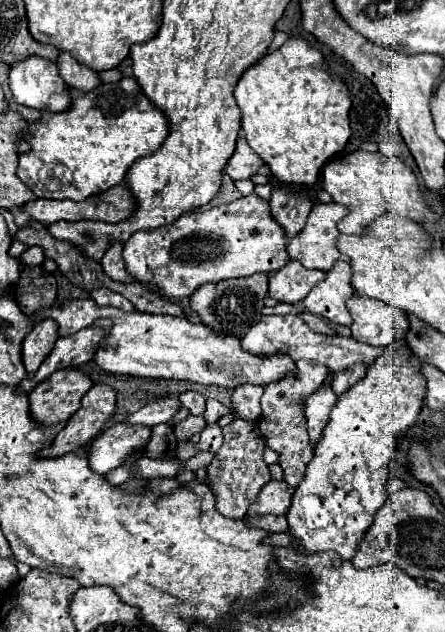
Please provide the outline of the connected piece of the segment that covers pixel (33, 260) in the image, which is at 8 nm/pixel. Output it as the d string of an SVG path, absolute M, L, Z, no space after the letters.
M28 247L28 249L22 253L20 261L22 261L24 265L28 265L28 267L42 265L42 263L44 263L44 251L42 251L40 247Z

